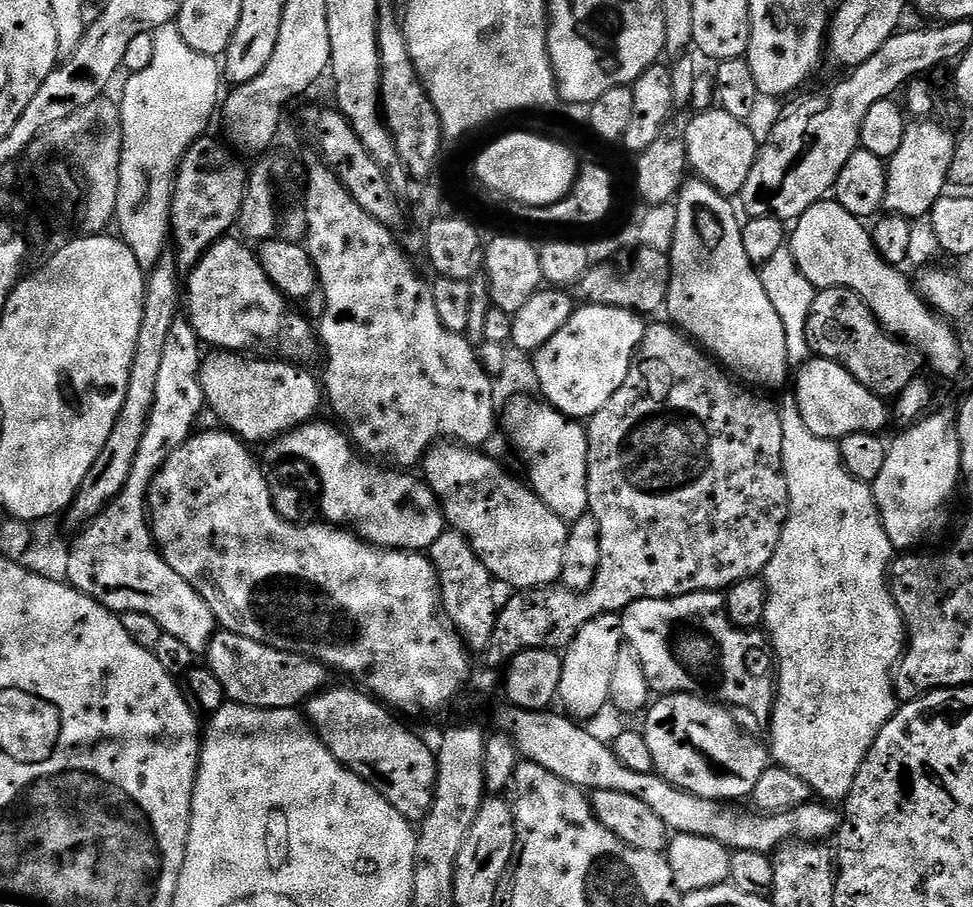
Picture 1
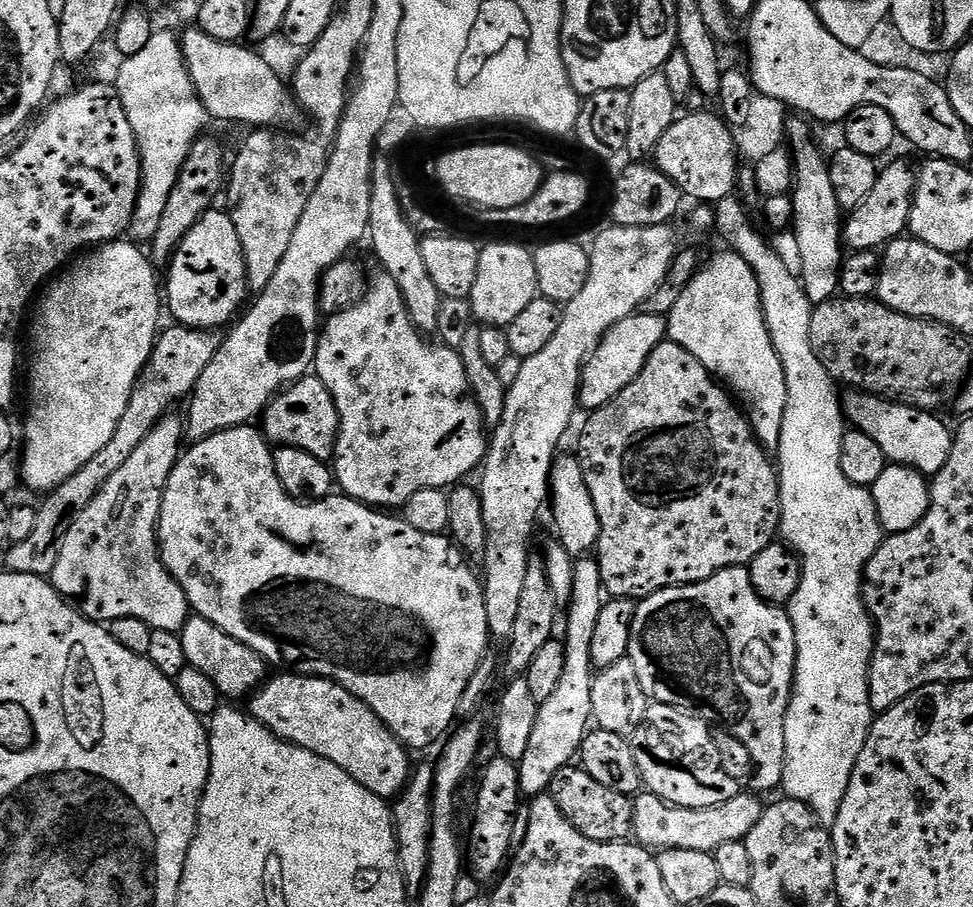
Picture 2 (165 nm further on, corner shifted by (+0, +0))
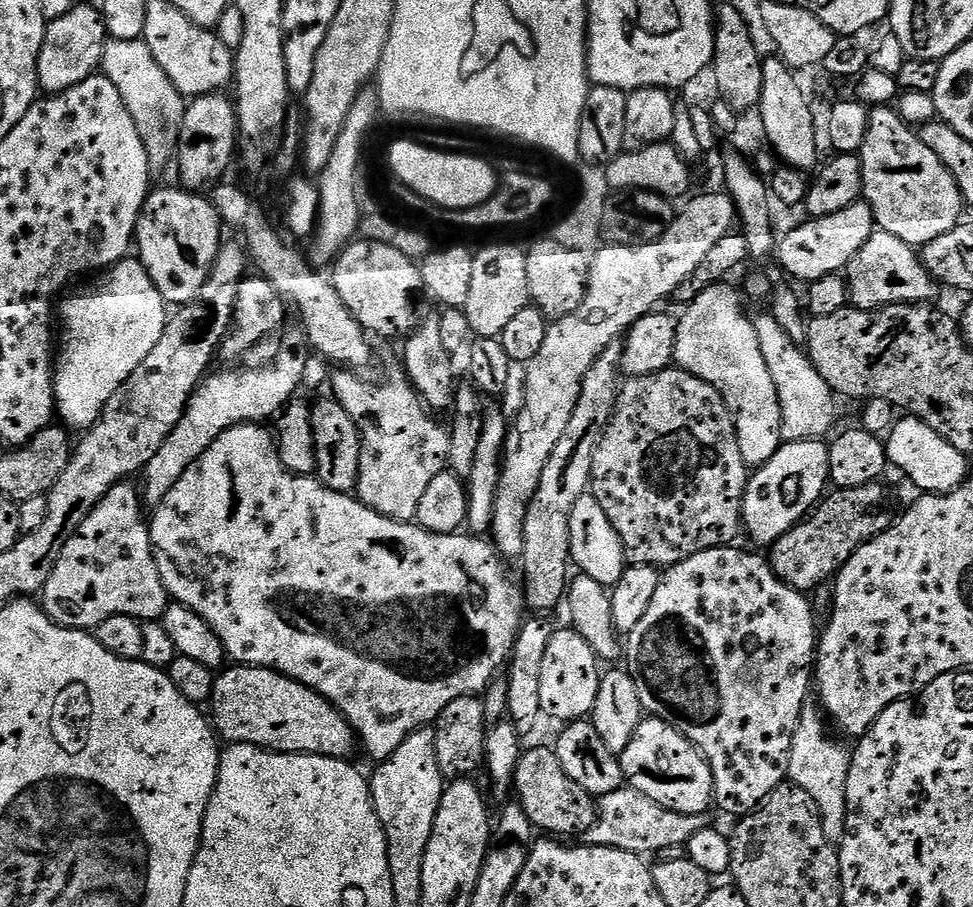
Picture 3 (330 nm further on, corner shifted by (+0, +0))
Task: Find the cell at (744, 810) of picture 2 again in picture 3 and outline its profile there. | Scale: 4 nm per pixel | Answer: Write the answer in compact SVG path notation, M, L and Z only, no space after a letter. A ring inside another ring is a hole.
M625 786L599 797L596 824L590 832L583 833L582 840L588 846L606 846L637 854L664 852L667 848L683 849L698 830L709 827L708 819L707 815L691 816L666 810L658 806L654 798L646 798L646 794Z

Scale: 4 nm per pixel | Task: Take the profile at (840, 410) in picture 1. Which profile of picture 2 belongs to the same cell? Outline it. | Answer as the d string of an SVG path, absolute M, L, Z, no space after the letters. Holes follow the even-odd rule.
M849 391L842 400L842 407L847 423L855 431L866 434L882 446L882 454L892 464L901 464L921 472L931 478L946 466L952 449L953 429L947 428L939 415L924 412L921 408L911 408L905 404L896 404L893 400L883 400L880 396L870 396L867 392Z

